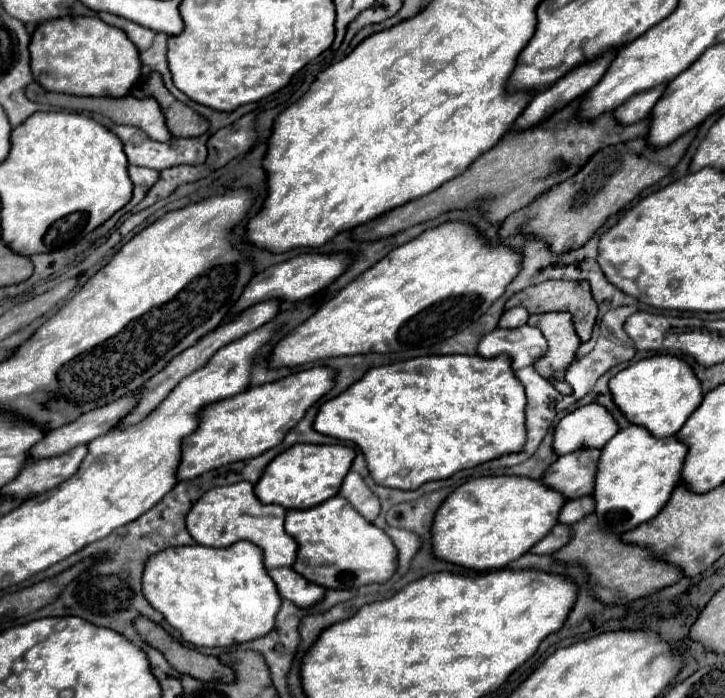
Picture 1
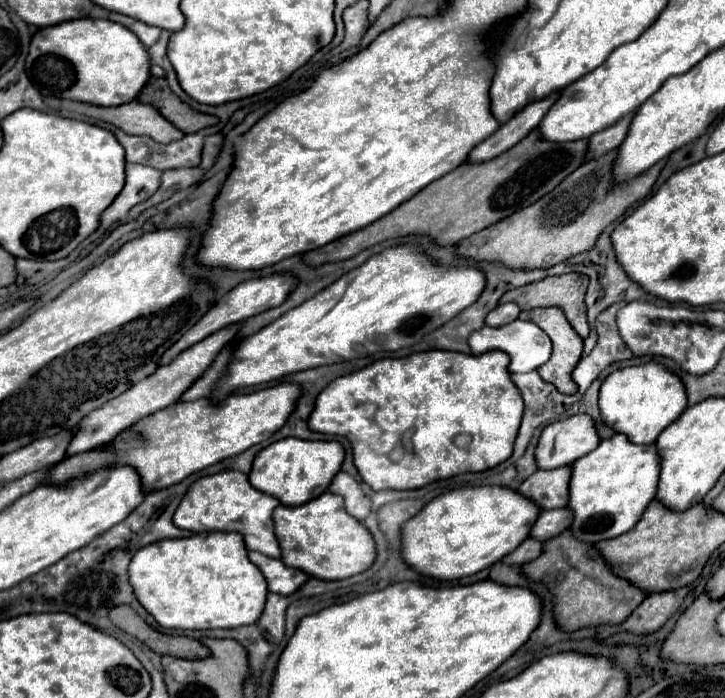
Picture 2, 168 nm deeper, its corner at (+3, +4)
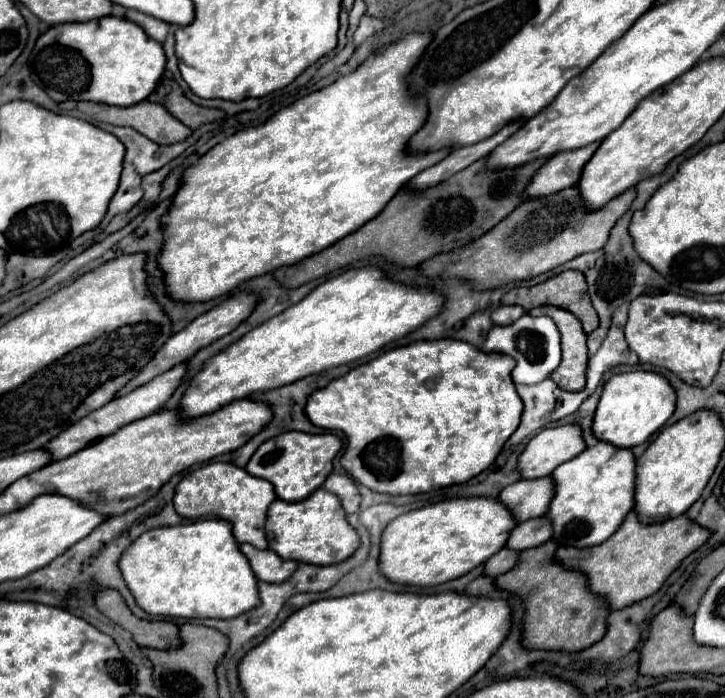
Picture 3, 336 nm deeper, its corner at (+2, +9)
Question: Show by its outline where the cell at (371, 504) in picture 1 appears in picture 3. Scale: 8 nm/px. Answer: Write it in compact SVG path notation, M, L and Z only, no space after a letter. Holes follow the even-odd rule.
M329 474L329 478L325 480L323 484L325 490L333 492L339 500L341 500L341 506L347 514L353 514L353 512L359 512L359 502L361 502L361 494L357 490L357 484L347 476L347 474Z

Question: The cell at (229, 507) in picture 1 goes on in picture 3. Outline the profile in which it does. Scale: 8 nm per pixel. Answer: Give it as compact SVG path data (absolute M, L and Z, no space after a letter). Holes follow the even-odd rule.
M211 462L205 464L181 478L181 482L175 488L175 510L183 518L223 518L231 522L233 526L233 536L239 544L249 542L255 548L267 548L265 540L265 518L267 518L267 508L275 500L275 490L271 482L251 476L245 472L245 468L239 468L231 462Z

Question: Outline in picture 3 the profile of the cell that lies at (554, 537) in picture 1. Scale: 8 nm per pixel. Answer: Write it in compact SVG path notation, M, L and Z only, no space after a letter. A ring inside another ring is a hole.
M501 548L497 554L493 554L487 562L485 562L485 576L487 578L497 578L499 574L511 570L511 564L515 564L515 556L519 552L509 550L509 548Z

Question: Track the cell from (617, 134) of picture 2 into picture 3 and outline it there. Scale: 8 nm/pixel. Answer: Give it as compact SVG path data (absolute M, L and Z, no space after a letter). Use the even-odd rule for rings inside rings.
M595 142L595 144L583 146L575 152L563 152L563 154L553 156L551 160L547 160L535 172L531 184L525 188L525 200L543 198L543 196L559 192L563 188L569 188L571 184L577 184L585 162L589 160L589 156L593 156L597 146L599 144Z

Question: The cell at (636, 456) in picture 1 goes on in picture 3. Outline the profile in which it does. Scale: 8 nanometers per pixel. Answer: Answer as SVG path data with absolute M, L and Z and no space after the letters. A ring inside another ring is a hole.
M599 442L593 448L583 450L573 460L561 464L551 478L555 484L555 496L545 518L553 526L551 540L559 546L587 548L601 544L633 508L635 456L627 448L619 450L617 446Z

